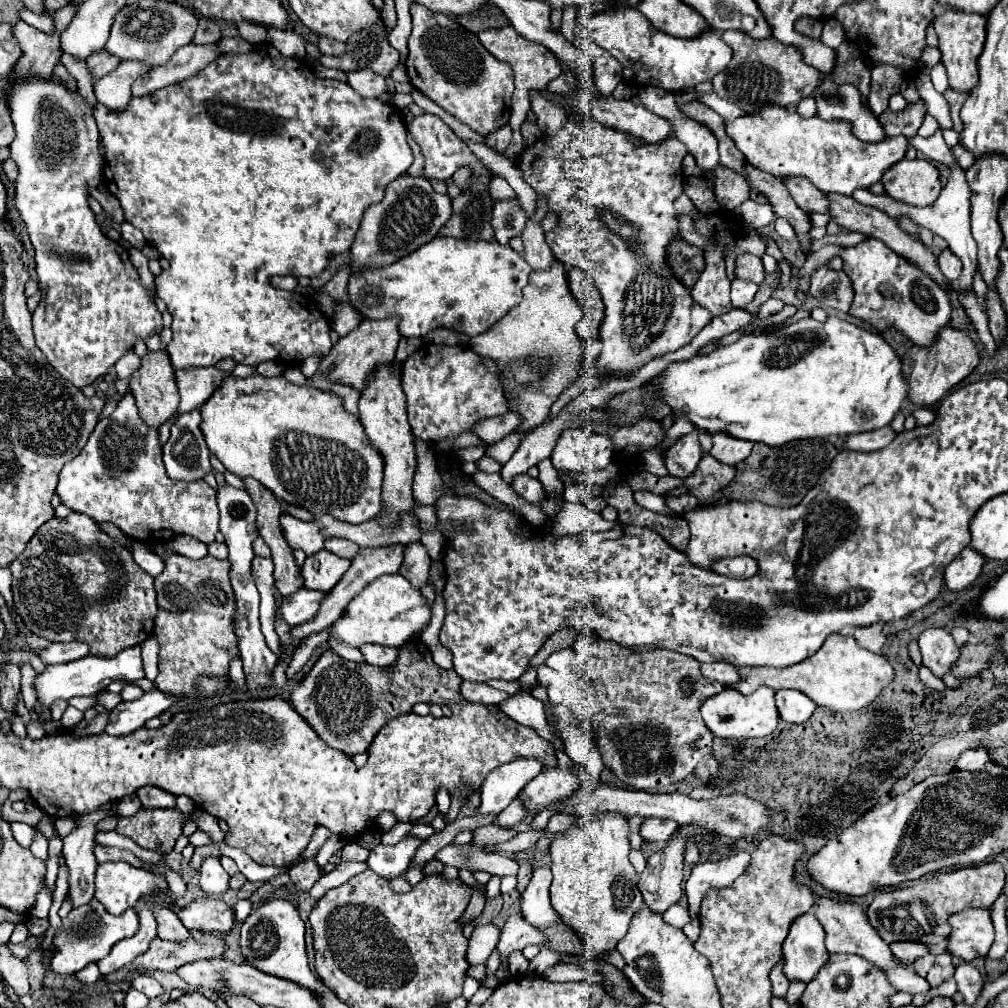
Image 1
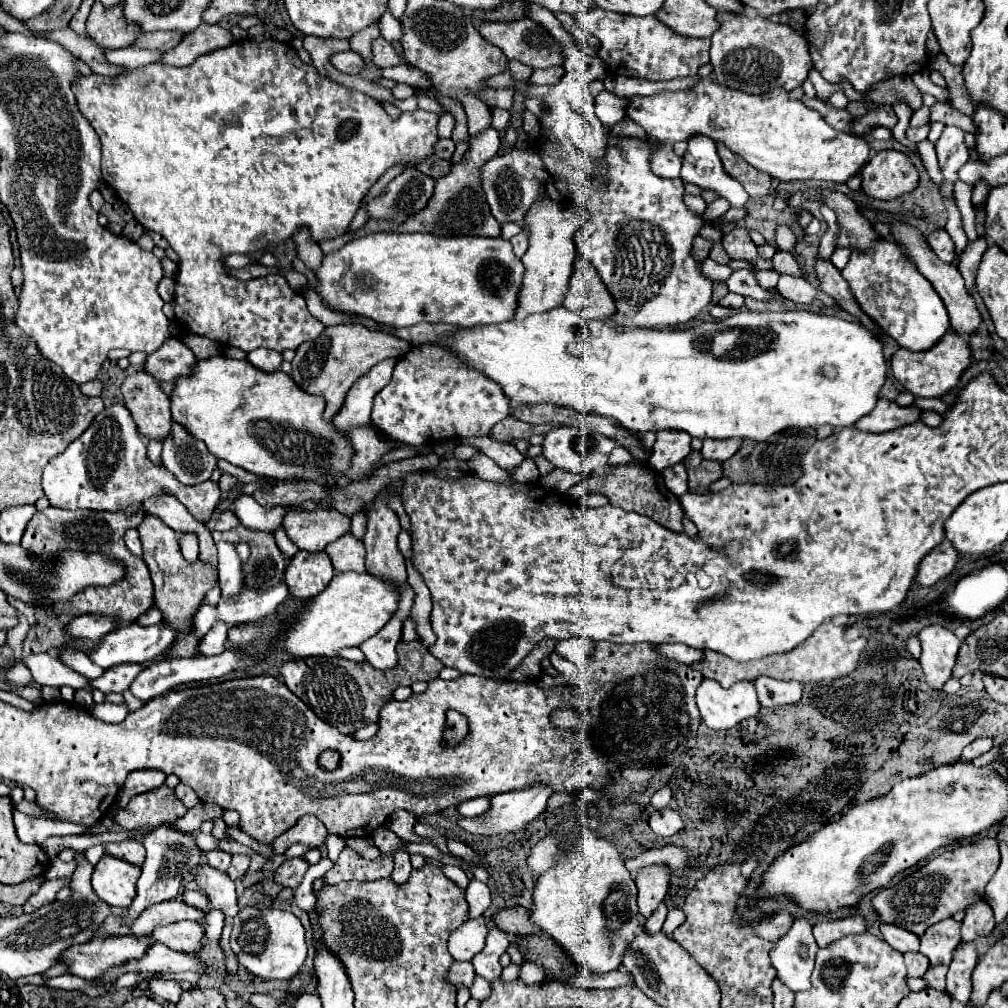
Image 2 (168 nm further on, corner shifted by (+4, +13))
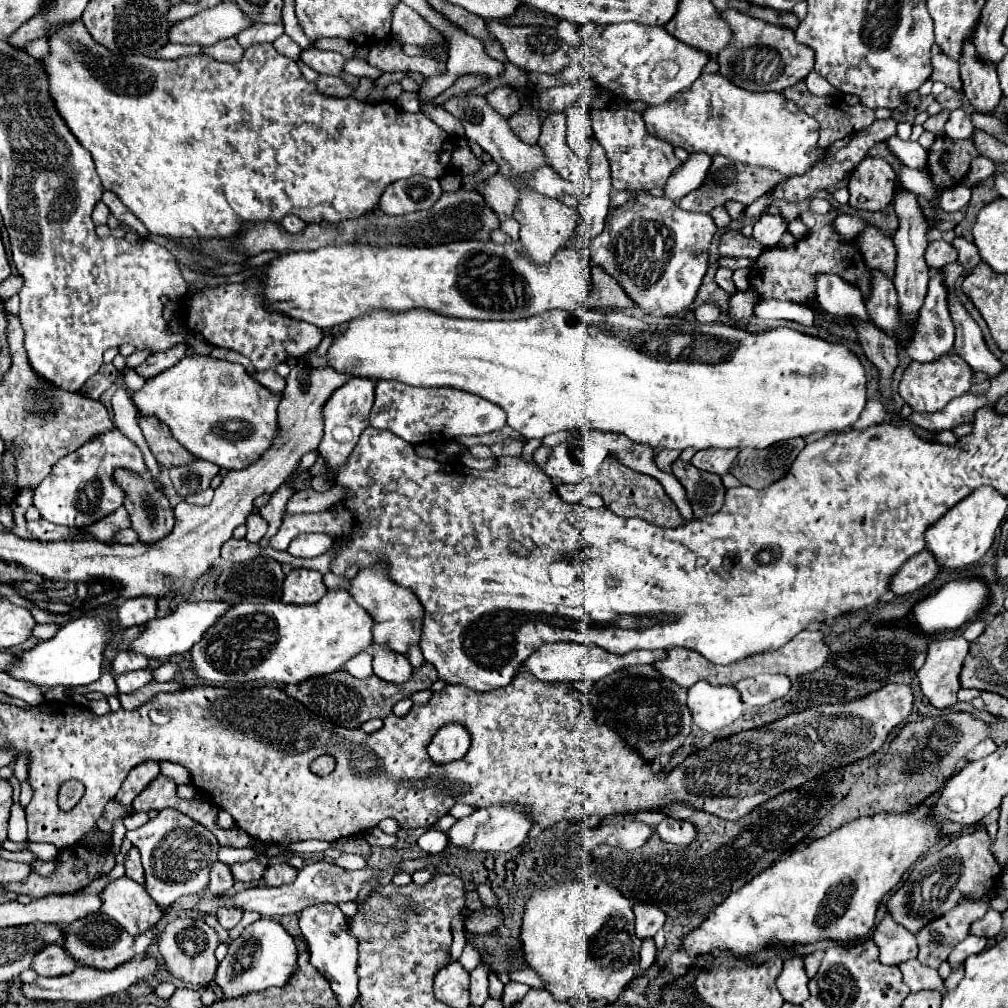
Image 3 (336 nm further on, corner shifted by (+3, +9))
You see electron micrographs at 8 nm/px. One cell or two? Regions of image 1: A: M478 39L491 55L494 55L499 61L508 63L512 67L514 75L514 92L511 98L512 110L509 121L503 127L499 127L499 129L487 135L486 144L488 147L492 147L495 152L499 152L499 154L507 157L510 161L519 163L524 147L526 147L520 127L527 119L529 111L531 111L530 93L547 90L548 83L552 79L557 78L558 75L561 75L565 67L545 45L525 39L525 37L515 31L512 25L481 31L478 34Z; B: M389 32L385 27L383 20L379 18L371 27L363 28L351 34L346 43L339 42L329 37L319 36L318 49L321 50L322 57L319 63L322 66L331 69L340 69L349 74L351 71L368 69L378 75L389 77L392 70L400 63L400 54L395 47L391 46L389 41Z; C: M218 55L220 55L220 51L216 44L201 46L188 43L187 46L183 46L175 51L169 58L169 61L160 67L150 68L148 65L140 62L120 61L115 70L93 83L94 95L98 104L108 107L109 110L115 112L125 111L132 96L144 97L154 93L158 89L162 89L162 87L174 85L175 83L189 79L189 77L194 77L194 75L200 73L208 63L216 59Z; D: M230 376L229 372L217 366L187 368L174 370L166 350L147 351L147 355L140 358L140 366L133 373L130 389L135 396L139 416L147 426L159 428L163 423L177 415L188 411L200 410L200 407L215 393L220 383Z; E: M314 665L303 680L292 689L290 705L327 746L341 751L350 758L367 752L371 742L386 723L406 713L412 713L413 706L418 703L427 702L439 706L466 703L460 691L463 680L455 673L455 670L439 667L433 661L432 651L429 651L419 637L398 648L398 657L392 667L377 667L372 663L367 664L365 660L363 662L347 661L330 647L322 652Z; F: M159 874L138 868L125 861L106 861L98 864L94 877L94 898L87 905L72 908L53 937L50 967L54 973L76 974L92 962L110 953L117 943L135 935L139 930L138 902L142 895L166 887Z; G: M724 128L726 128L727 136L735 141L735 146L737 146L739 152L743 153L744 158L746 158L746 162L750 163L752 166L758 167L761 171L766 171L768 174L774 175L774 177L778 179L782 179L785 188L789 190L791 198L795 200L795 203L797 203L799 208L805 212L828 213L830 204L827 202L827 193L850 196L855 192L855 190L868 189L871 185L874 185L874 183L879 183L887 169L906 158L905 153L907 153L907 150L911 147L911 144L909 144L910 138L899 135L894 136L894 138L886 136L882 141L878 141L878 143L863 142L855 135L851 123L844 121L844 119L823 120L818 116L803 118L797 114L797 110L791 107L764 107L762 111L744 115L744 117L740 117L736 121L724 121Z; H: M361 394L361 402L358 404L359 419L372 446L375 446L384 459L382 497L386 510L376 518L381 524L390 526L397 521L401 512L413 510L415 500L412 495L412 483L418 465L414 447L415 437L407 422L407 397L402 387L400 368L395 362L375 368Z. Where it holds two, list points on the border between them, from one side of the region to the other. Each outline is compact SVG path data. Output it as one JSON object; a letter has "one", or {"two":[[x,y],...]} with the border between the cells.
{"A":{"two":[[508,121],[512,130],[512,136],[506,149],[501,153]]},"B":{"two":[[345,43],[345,51],[339,55],[322,54]]},"C":{"two":[[150,68],[132,83],[132,95]]},"D":{"two":[[175,370],[174,377],[179,394],[176,412]]},"E":"one","F":{"two":[[93,898],[96,898],[113,914],[120,914],[128,907],[136,908]]},"G":{"two":[[782,180],[790,175],[802,176],[807,178],[825,194]]},"H":"one"}

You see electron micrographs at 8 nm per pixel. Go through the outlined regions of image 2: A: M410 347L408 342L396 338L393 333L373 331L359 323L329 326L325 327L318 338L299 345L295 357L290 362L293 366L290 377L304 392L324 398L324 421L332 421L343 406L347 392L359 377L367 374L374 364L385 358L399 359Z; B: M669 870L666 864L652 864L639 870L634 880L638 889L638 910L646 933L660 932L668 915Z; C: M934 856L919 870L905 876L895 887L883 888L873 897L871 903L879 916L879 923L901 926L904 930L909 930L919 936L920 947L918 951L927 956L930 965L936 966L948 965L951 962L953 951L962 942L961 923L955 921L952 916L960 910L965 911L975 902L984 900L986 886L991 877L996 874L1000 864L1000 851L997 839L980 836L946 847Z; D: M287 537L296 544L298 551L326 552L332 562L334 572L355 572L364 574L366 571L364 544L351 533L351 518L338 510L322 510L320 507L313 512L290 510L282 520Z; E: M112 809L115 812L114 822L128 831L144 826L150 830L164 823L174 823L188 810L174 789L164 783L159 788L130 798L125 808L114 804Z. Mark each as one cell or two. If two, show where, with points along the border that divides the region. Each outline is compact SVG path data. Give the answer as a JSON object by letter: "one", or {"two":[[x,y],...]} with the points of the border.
{"A":"one","B":{"two":[[666,902],[662,902],[649,917],[643,920]]},"C":{"two":[[951,917],[936,921],[920,937]]},"D":{"two":[[348,533],[344,533],[331,541],[324,550]]},"E":"one"}

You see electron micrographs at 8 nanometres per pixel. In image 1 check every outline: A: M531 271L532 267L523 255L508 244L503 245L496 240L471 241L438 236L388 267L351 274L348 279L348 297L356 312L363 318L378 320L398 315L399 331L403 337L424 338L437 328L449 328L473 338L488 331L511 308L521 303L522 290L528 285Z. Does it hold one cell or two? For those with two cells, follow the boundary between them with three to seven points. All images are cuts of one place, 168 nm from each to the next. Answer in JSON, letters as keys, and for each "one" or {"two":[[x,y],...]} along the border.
{"A":"one"}

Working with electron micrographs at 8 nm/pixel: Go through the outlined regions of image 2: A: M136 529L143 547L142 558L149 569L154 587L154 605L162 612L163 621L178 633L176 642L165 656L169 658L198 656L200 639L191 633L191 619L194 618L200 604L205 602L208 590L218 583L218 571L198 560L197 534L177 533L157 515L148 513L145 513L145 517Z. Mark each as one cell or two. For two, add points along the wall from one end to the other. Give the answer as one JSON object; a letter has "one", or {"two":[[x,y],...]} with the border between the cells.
{"A":{"two":[[180,533],[178,536],[180,553],[190,562],[197,560]]}}

